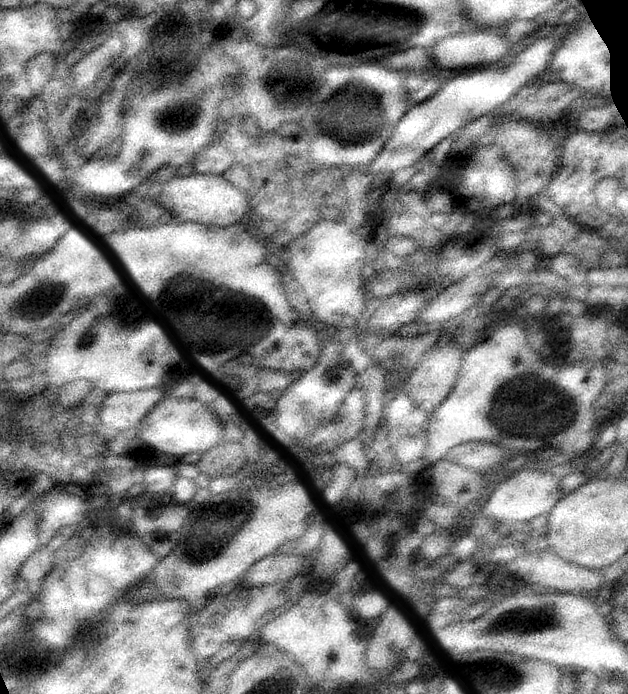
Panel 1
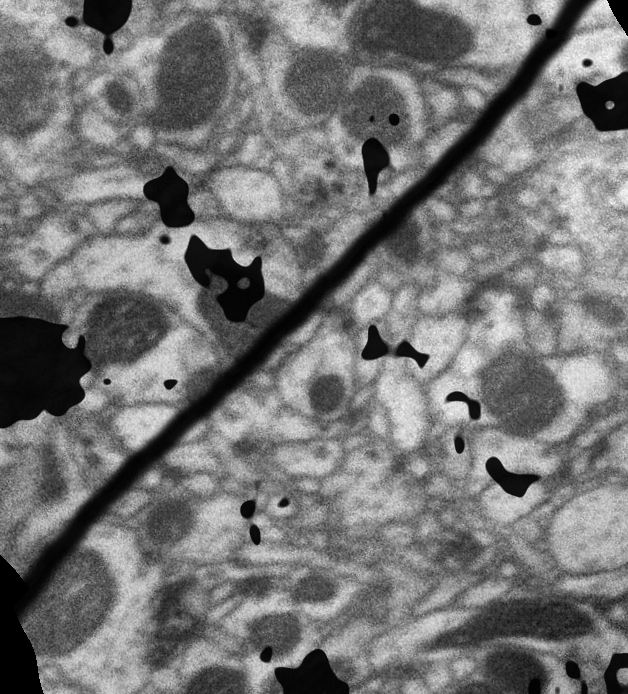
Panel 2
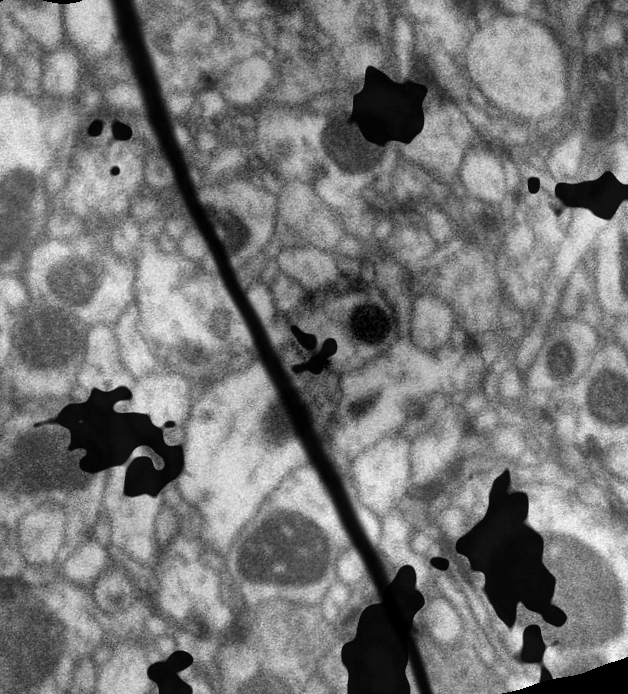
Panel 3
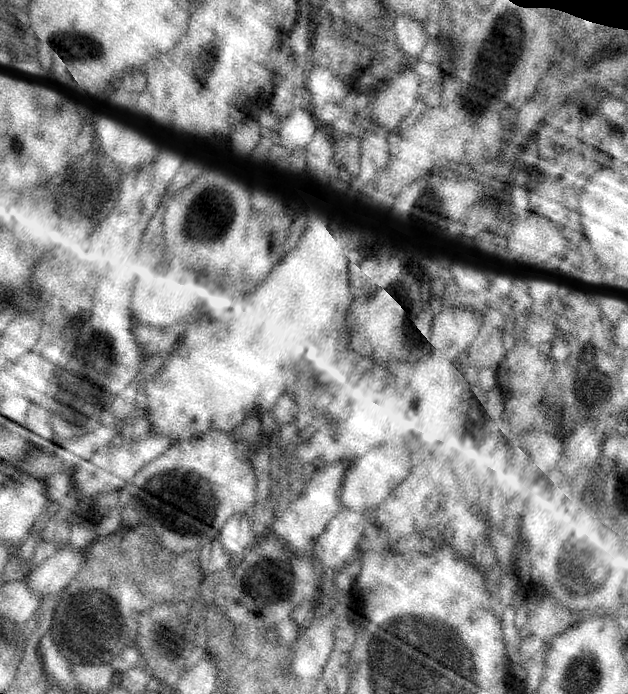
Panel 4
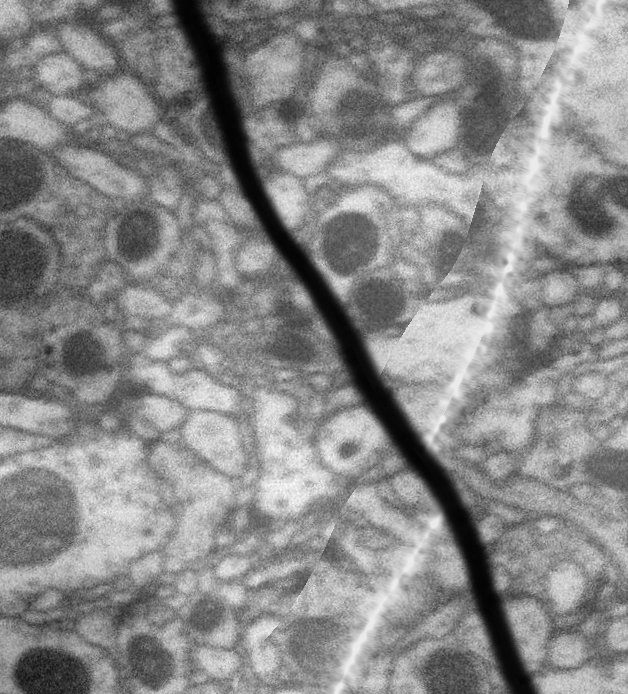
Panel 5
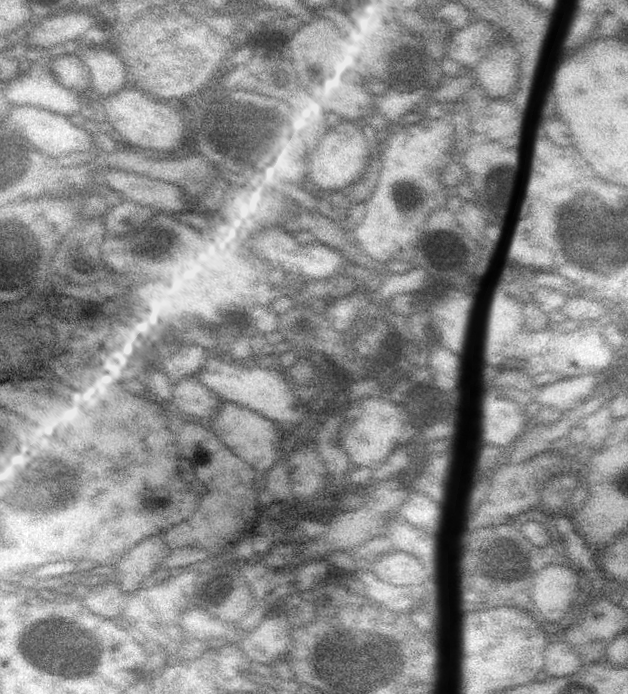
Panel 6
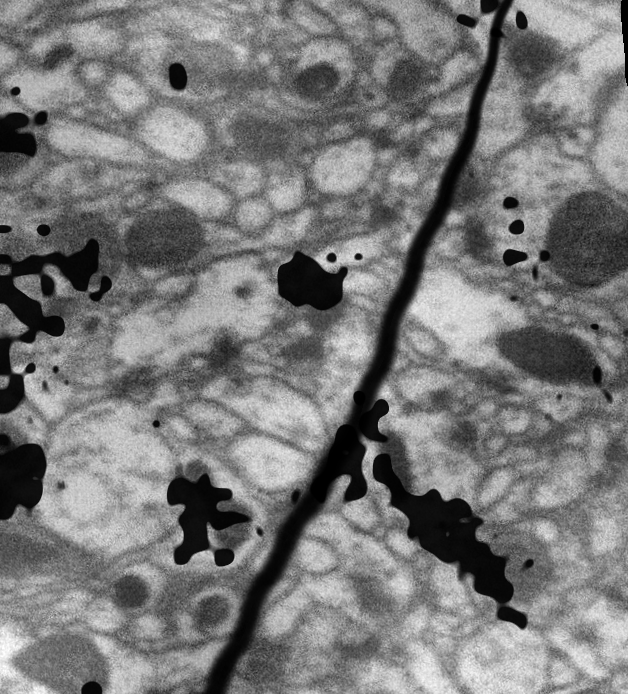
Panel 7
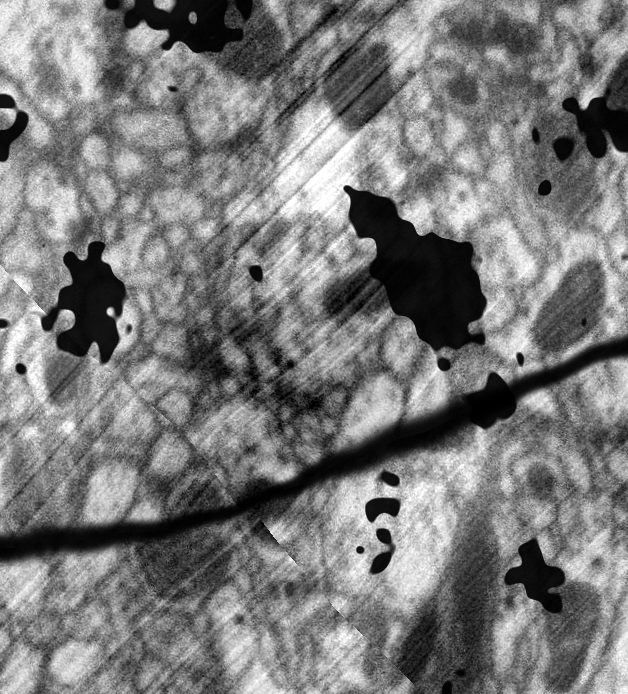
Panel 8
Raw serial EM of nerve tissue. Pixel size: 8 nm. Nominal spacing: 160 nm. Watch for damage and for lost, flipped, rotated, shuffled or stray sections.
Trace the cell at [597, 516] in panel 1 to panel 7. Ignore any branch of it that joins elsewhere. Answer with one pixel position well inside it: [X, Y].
[505, 667]

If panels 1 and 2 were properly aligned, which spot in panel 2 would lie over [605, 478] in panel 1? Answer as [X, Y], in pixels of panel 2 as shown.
[606, 476]

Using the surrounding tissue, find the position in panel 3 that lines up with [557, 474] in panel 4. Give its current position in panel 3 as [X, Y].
[603, 352]

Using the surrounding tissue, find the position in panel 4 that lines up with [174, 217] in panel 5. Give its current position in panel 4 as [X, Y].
[162, 462]

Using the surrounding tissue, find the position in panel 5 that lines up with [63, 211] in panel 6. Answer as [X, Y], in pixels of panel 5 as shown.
[72, 218]

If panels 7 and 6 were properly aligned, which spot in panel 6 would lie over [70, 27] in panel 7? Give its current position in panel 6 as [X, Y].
[65, 34]

